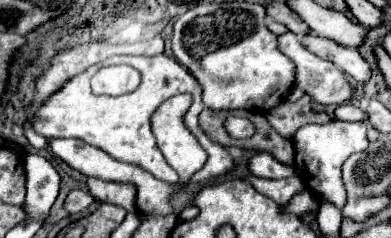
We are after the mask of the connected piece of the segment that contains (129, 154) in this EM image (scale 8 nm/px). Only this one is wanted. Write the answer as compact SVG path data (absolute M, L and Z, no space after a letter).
M166 54L108 58L108 66L110 64L122 64L122 62L134 66L134 68L140 68L142 82L132 94L124 94L124 96L116 96L116 98L94 96L90 92L90 78L104 66L104 64L94 64L86 72L70 78L52 96L48 96L38 106L38 110L30 118L26 118L26 122L30 122L34 132L38 132L44 138L80 138L80 140L86 140L88 144L94 144L96 148L108 152L112 158L116 158L120 162L136 164L136 166L144 168L146 172L150 172L152 176L156 176L158 180L164 180L168 184L178 184L180 178L176 176L176 170L172 170L168 166L168 162L164 160L160 148L156 146L154 134L150 130L150 114L160 106L160 102L174 96L176 92L188 92L194 98L194 104L192 104L192 134L198 138L198 142L202 144L202 148L208 154L208 162L204 164L202 170L198 170L194 180L206 182L214 176L226 174L232 168L232 158L226 152L226 148L212 142L198 124L198 114L202 112L204 104L202 104L200 84L196 84L196 80L190 76L190 72Z

